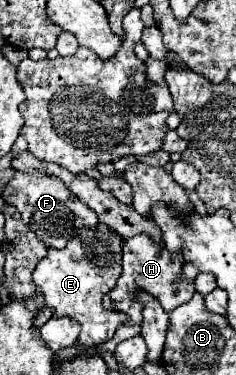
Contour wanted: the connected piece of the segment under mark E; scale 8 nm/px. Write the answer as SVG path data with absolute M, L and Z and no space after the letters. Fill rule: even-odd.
M103 225L99 231L83 231L81 239L71 239L67 249L49 249L47 255L39 261L33 271L33 281L45 297L45 305L53 311L55 317L73 317L81 323L81 333L75 343L79 349L89 349L111 339L117 327L127 321L127 315L107 311L101 305L101 299L111 291L121 275L121 239L111 235ZM109 257L119 257L111 267L101 267L95 261L111 261Z

